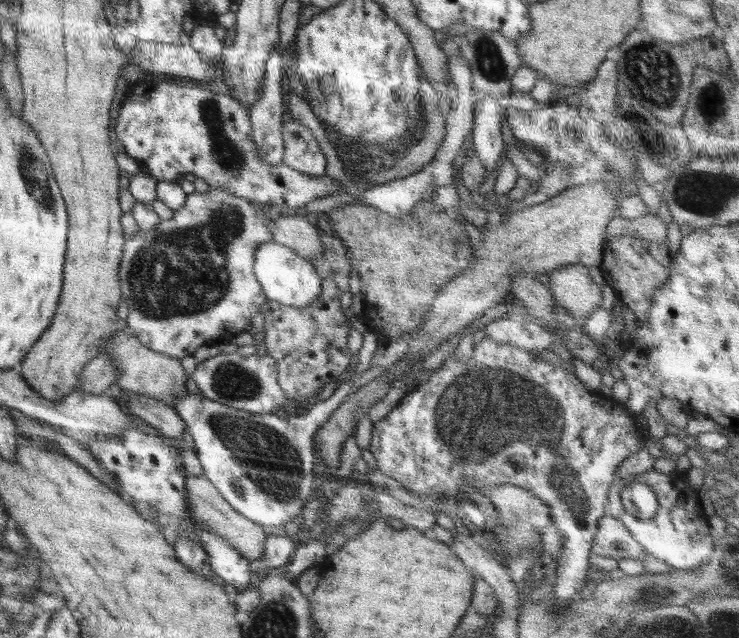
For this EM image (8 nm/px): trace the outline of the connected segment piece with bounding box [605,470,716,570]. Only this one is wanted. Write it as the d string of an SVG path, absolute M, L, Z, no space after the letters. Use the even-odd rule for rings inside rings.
M650 470L631 477L617 478L610 485L605 514L620 520L628 528L631 538L636 543L640 543L645 553L666 562L675 570L698 569L700 566L706 565L712 555L716 540L710 535L708 516L704 514L700 502L698 502L696 490L689 483L686 473L662 474L662 472ZM632 481L646 484L652 487L652 491L656 493L660 506L656 510L654 518L635 518L624 508L620 491Z

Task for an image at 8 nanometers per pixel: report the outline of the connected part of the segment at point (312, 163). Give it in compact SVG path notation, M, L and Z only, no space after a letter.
M286 120L282 124L282 163L303 174L320 177L326 172L326 156L308 127L298 121Z

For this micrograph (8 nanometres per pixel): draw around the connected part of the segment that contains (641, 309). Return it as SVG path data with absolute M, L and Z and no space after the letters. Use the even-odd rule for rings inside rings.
M615 235L610 240L605 240L603 257L599 265L601 274L605 282L613 290L613 294L634 314L639 320L648 318L650 302L660 288L662 282L668 282L668 268L660 265L647 249L641 245L641 240L628 235Z

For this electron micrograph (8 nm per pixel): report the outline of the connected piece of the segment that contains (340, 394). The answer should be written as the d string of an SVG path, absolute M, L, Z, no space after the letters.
M354 377L350 380L342 381L340 385L336 388L334 393L326 400L313 401L313 403L301 413L294 413L294 415L286 417L279 417L272 413L250 413L242 409L234 409L232 407L220 404L220 402L214 402L210 398L202 394L186 394L182 398L176 398L174 402L174 410L178 413L178 416L184 420L186 423L186 430L192 435L193 442L195 444L196 451L198 450L197 458L200 460L200 463L204 469L204 476L212 482L212 485L218 489L218 492L226 499L226 502L232 506L232 508L238 511L240 514L244 515L245 518L252 520L252 522L264 525L264 526L273 526L276 528L281 528L284 524L289 523L296 518L297 516L302 516L303 507L306 502L309 500L310 494L314 489L314 457L315 451L313 448L313 438L316 434L316 431L320 430L320 426L324 425L328 421L328 417L332 414L332 411L346 399L346 397L355 390L354 387Z

